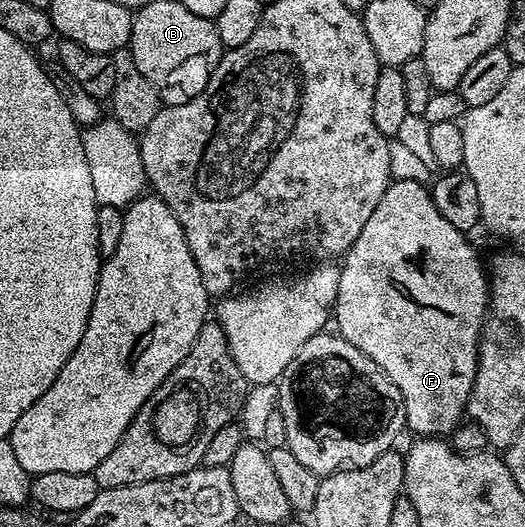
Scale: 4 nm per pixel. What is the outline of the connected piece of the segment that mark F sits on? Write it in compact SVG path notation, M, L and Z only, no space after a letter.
M393 180L388 190L379 198L379 206L375 206L375 211L371 213L371 218L367 218L367 226L359 230L359 238L349 247L339 267L341 277L339 278L339 290L337 291L337 303L335 305L336 331L355 350L367 354L375 366L389 381L397 387L401 395L401 406L403 409L403 420L409 428L421 438L441 438L452 433L455 425L462 419L469 403L469 395L473 389L473 379L477 369L477 346L483 331L483 325L487 319L487 309L489 307L489 282L487 279L487 268L481 265L481 260L477 257L475 249L469 245L470 237L466 233L455 230L439 210L435 210L433 193L424 183L419 181Z

